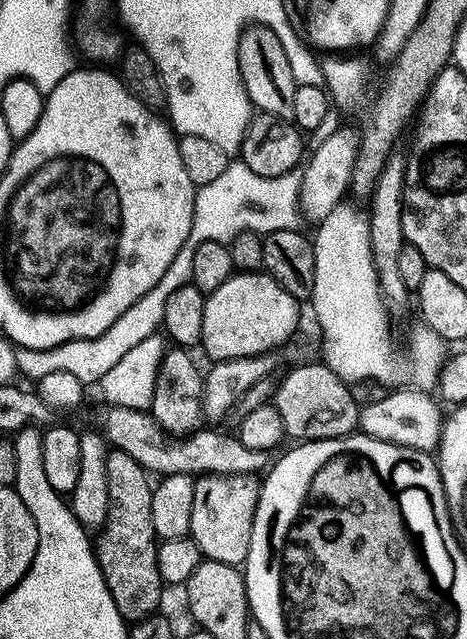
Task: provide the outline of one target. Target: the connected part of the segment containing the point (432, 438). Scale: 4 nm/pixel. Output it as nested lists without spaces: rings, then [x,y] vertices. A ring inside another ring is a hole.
[[[416,388],[408,389],[397,390],[394,394],[385,394],[382,398],[367,403],[366,406],[364,403],[359,410],[360,433],[371,436],[375,440],[383,440],[407,448],[426,452],[436,451],[441,445],[443,413],[441,414],[440,408],[442,407],[432,393]]]

